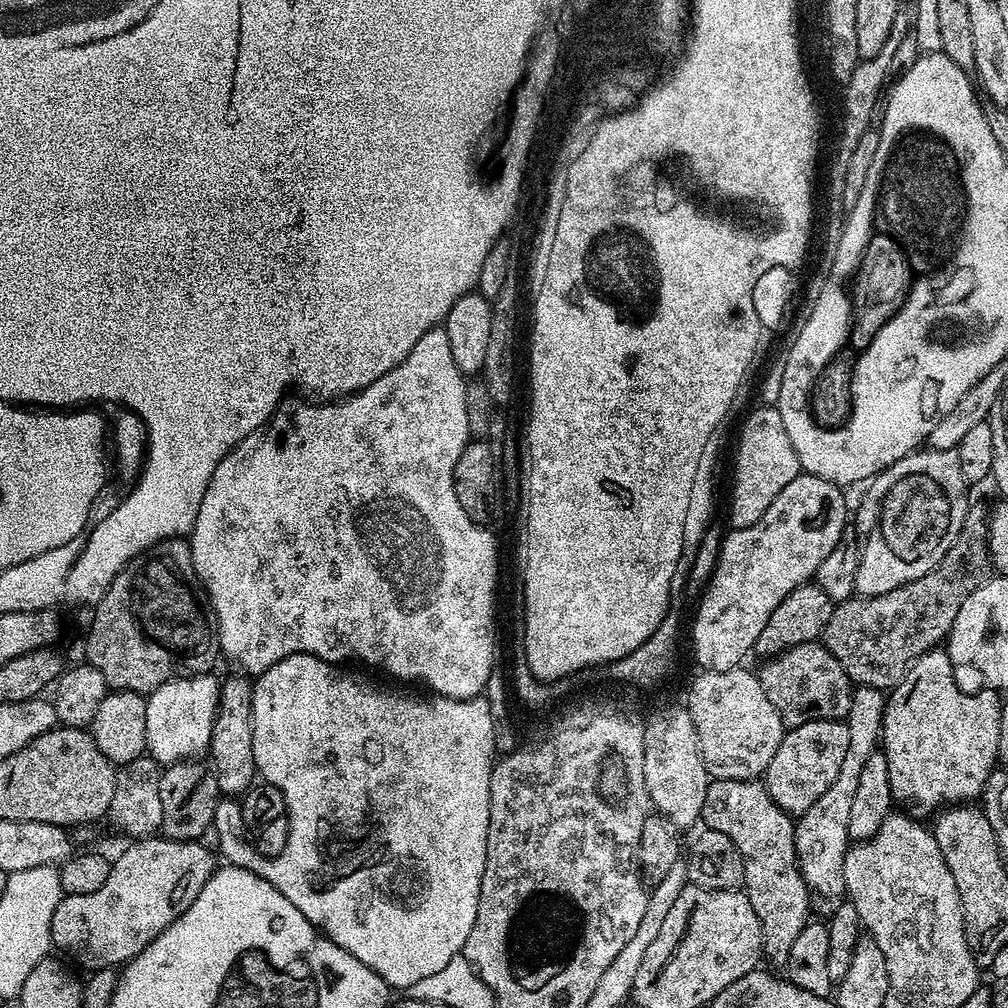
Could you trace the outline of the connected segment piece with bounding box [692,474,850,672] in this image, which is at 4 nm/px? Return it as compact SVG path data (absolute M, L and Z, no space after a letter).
M801 474L794 478L794 482L789 482L783 489L782 494L778 494L778 498L774 498L774 502L770 502L770 510L766 510L766 514L762 514L762 518L758 518L758 522L754 526L746 526L745 528L732 528L729 536L720 544L720 553L716 556L716 569L712 572L712 577L708 580L708 589L704 592L704 597L700 600L700 605L696 608L696 617L692 620L692 652L696 655L696 660L701 665L701 669L709 672L721 672L722 670L730 670L731 668L739 668L745 663L748 652L755 649L758 642L758 634L762 634L762 630L766 627L766 622L770 622L770 614L778 606L778 602L782 602L786 598L786 594L790 594L795 588L809 583L815 577L816 571L822 566L822 562L826 562L826 558L830 554L830 550L834 550L834 546L838 546L838 542L844 539L846 529L850 524L850 504L844 501L845 489L838 484L832 484L826 478L818 478L817 476L809 476Z

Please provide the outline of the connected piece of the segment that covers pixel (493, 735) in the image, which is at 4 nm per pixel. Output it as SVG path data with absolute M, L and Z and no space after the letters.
M290 654L290 658L282 658L282 662L270 666L270 670L261 672L255 677L252 685L254 762L256 763L259 779L265 784L278 786L278 790L282 790L284 810L290 826L290 839L286 841L286 847L282 849L282 854L264 860L258 866L255 865L254 871L256 875L266 878L266 882L270 882L270 886L274 886L274 890L278 890L278 894L290 898L290 902L294 902L294 906L298 906L298 910L302 910L304 917L315 926L317 932L327 936L338 946L342 946L342 950L346 950L346 954L354 954L354 958L358 958L358 962L362 962L362 966L370 966L370 970L374 970L374 974L378 974L388 983L389 989L403 990L414 986L414 982L422 982L422 978L427 978L428 975L442 970L442 966L446 966L446 962L450 962L450 958L461 955L466 946L466 938L470 938L470 930L474 930L474 918L478 918L478 898L482 886L482 870L486 866L486 834L490 826L490 774L492 773L494 757L497 755L496 740L498 740L498 734L494 730L494 718L490 714L490 706L483 695L475 696L469 700L455 700L449 696L437 696L435 694L407 696L404 692L395 692L392 688L383 688L382 685L375 684L374 681L367 680L364 676L351 676L350 673L343 672L344 670L343 667L335 664L327 664L317 656Z

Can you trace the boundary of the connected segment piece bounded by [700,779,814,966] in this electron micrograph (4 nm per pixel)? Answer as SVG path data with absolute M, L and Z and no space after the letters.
M759 779L712 780L706 790L706 802L702 802L700 820L704 828L726 834L726 838L738 846L744 863L742 888L748 893L750 906L754 906L754 914L758 914L762 926L763 959L767 963L769 960L772 964L787 965L790 946L794 946L794 938L798 938L804 925L809 923L808 907L811 909L814 904L796 857L793 817L770 798Z

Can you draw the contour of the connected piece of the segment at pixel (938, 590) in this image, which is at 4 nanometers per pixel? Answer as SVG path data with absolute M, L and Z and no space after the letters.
M973 503L958 538L930 574L881 596L839 601L826 622L822 642L842 662L853 685L891 690L915 660L945 643L962 602L989 576L988 517L986 508Z

